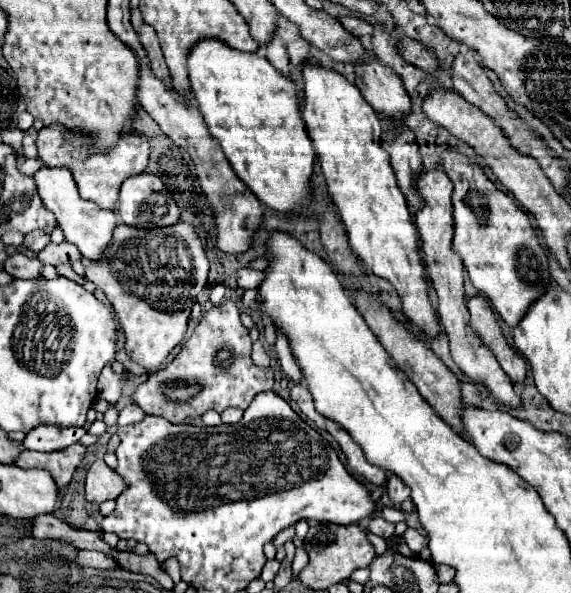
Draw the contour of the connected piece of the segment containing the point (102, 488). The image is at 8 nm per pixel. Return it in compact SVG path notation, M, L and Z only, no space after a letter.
M98 458L92 462L86 476L86 500L96 504L104 500L116 500L126 486L126 480L116 474L102 458Z

